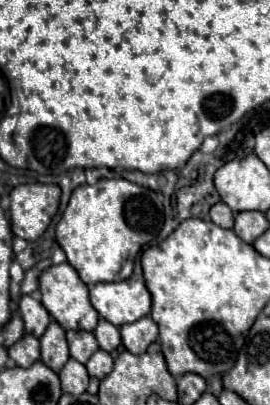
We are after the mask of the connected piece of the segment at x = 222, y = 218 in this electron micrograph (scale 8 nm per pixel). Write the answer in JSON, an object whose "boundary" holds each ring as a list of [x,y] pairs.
{"boundary":[[[215,203],[213,207],[211,207],[211,211],[209,211],[209,215],[211,215],[211,221],[213,223],[217,223],[217,225],[221,225],[221,227],[225,227],[225,229],[233,229],[233,213],[231,213],[231,209],[225,205],[225,203]]]}

